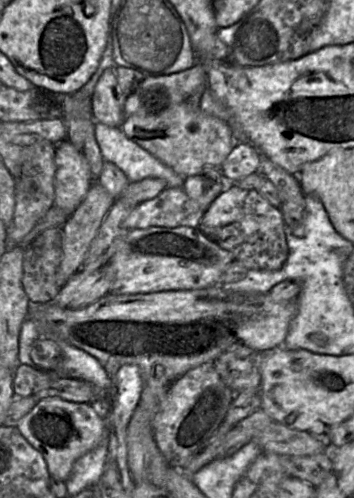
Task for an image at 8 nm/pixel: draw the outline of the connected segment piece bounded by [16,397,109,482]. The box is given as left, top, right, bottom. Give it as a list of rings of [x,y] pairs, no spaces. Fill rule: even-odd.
[[[59,397],[39,401],[16,426],[27,441],[43,455],[50,475],[64,482],[70,477],[75,461],[109,436],[105,420],[90,403],[71,402]]]

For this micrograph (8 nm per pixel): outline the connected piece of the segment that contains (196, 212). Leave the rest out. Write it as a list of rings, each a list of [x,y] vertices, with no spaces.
[[[183,187],[166,188],[153,199],[138,204],[125,221],[129,230],[150,227],[198,227],[209,207],[190,198]]]

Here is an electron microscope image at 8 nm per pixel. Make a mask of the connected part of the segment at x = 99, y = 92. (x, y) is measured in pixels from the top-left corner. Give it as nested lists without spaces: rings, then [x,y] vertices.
[[[114,68],[106,69],[92,95],[92,113],[95,121],[121,128],[126,118],[124,113],[126,97],[119,88]]]

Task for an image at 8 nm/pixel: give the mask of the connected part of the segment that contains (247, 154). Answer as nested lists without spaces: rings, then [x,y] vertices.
[[[237,142],[223,164],[220,171],[224,177],[238,181],[259,171],[260,152],[248,142]]]

